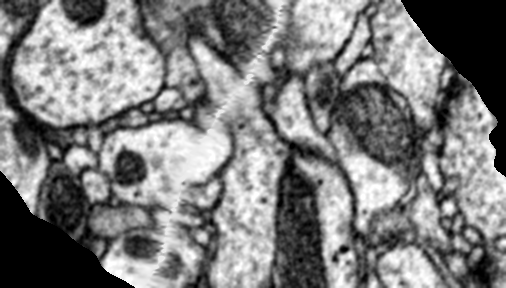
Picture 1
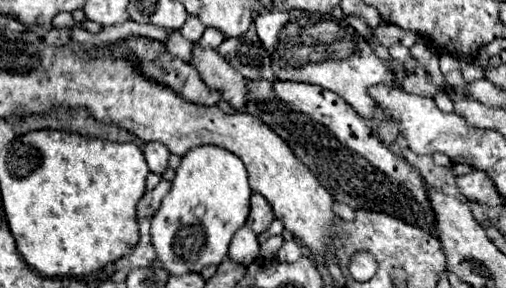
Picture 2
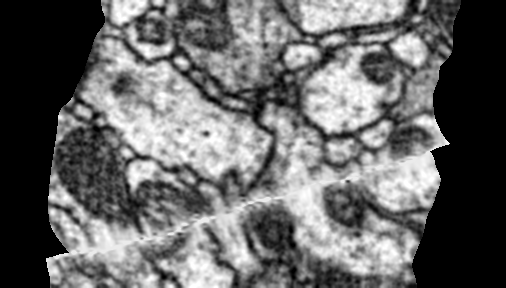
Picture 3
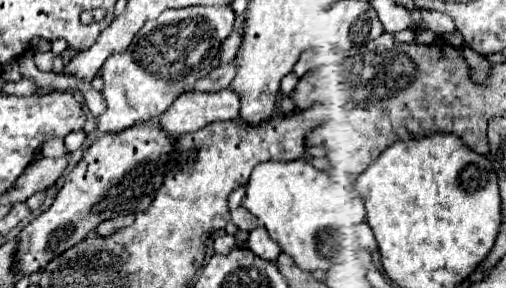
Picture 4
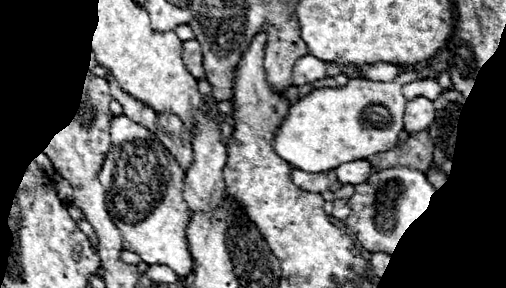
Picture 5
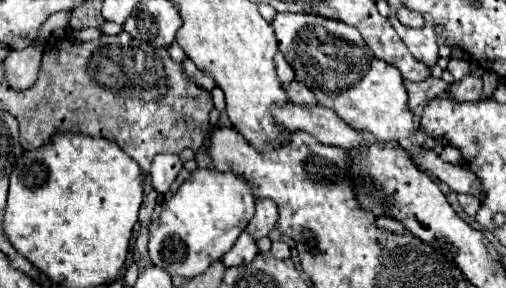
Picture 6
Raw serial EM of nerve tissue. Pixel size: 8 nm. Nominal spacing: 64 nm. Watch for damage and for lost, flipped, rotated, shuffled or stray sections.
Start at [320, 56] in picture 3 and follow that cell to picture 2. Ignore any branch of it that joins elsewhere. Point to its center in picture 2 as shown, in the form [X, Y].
[156, 153]

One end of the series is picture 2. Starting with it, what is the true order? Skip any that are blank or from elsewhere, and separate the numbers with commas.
2, 1, 5, 4, 6, 3

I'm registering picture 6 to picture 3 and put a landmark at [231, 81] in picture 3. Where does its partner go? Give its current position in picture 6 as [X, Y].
[197, 106]

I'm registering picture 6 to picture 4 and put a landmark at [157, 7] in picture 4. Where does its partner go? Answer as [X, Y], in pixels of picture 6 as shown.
[347, 13]

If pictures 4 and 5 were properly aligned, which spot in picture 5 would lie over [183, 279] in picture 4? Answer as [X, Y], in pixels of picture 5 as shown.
[356, 257]

